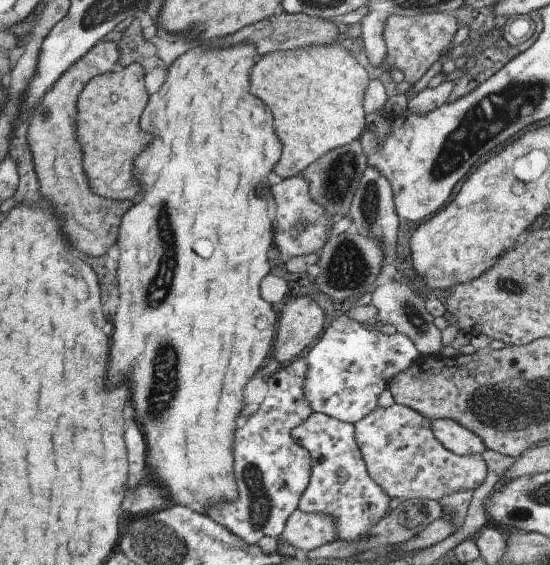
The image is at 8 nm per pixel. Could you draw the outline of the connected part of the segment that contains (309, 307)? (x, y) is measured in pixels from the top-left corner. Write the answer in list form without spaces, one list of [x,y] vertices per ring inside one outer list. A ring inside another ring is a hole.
[[[308,296],[293,298],[285,304],[278,320],[274,356],[288,365],[308,348],[322,332],[326,316],[321,306]]]

